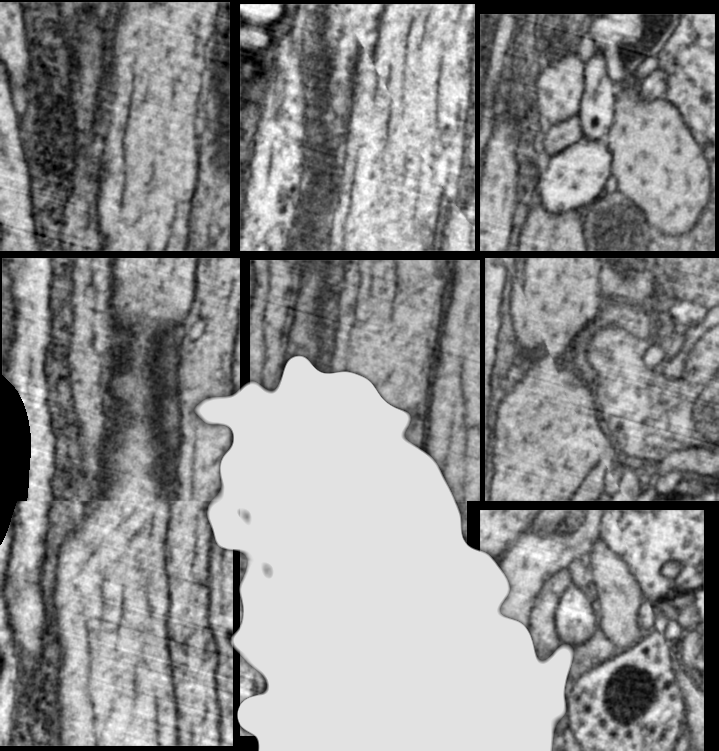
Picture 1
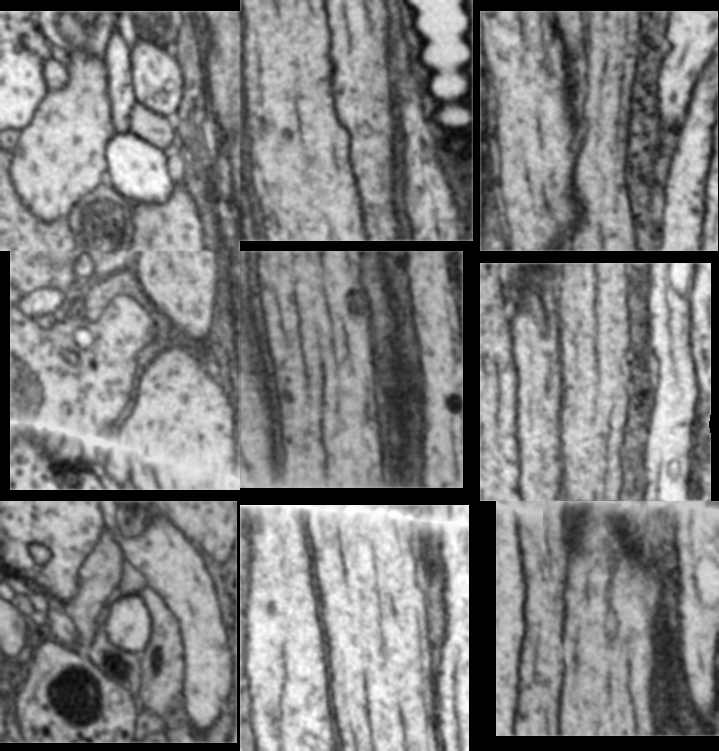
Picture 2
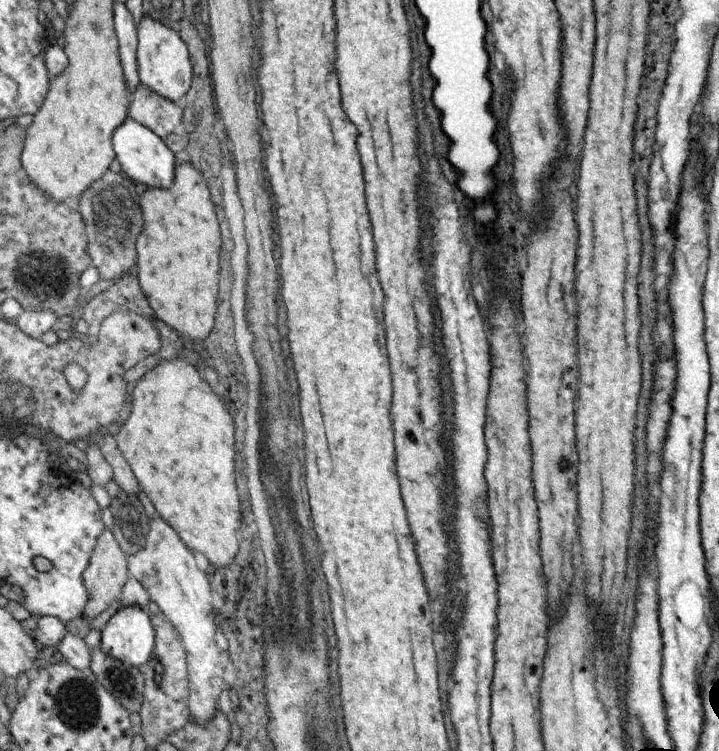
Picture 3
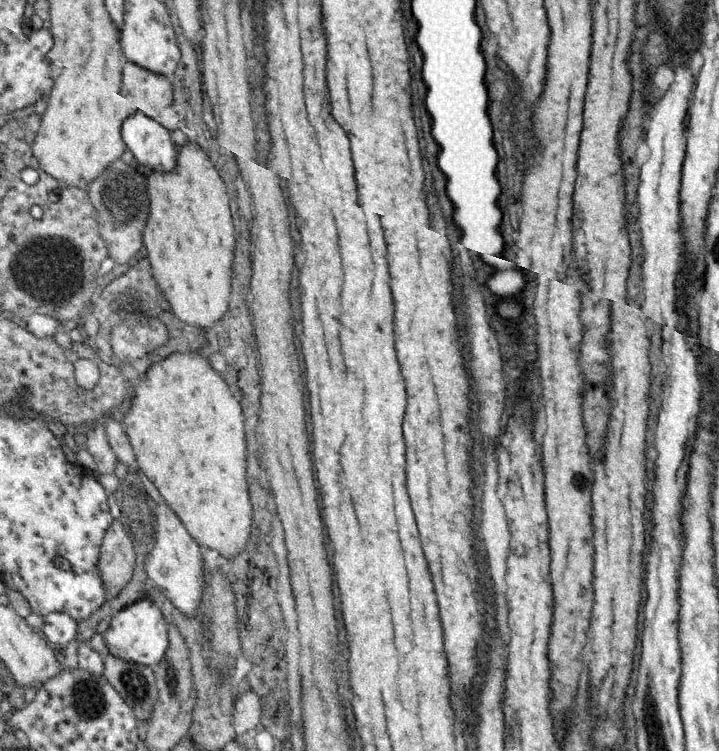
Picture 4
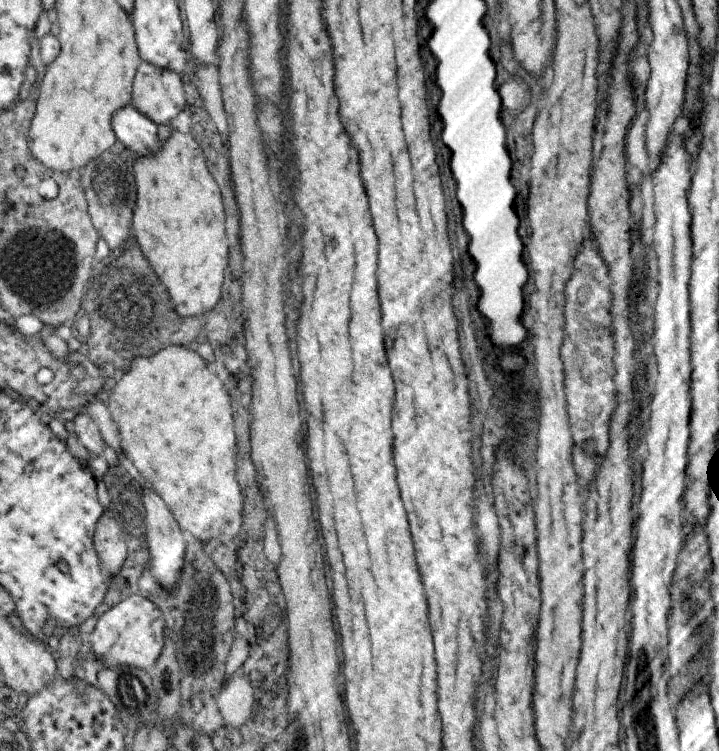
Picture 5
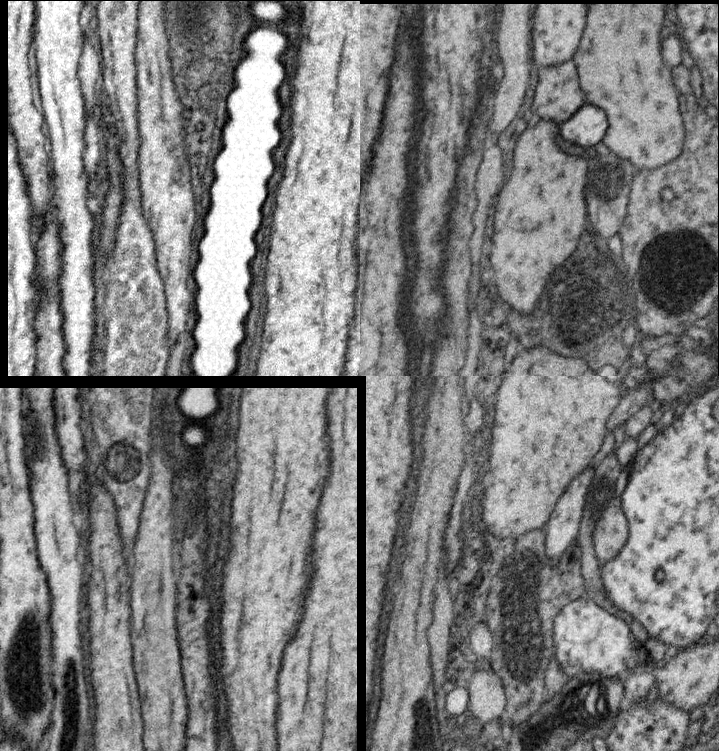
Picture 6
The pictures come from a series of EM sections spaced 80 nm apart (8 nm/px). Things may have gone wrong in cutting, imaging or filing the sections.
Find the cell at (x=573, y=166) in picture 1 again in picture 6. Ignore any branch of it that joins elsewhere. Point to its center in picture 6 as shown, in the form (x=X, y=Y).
(x=588, y=125)

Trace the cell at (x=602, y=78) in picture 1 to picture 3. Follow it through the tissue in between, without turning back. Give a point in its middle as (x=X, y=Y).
(x=123, y=21)

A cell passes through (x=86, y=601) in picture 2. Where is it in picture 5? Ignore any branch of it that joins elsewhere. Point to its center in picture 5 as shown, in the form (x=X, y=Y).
(x=110, y=543)

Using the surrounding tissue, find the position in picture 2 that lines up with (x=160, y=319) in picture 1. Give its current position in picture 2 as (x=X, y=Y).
(x=538, y=322)

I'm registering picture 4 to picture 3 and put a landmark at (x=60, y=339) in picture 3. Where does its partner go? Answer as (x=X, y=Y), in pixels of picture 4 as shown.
(x=67, y=333)

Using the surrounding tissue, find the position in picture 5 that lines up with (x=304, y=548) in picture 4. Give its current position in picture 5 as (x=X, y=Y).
(x=294, y=543)

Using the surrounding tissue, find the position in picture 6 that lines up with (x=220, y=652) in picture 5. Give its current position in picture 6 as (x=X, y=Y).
(x=504, y=652)

